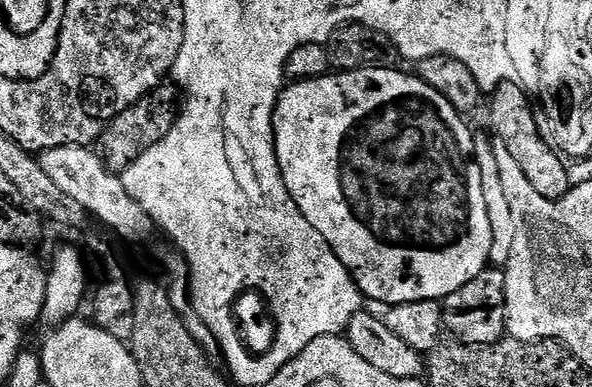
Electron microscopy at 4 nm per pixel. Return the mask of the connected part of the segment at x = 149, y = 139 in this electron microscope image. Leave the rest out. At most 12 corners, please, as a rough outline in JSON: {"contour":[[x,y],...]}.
{"contour":[[168,82],[111,120],[94,151],[122,174],[170,134]]}

